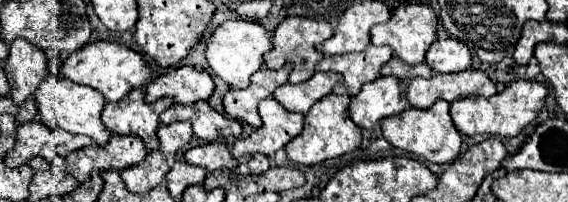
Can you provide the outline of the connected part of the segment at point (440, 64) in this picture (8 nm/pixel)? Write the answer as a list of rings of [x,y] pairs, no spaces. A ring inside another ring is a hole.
[[[454,38],[436,40],[428,48],[424,62],[436,72],[462,72],[470,68],[470,50]]]

